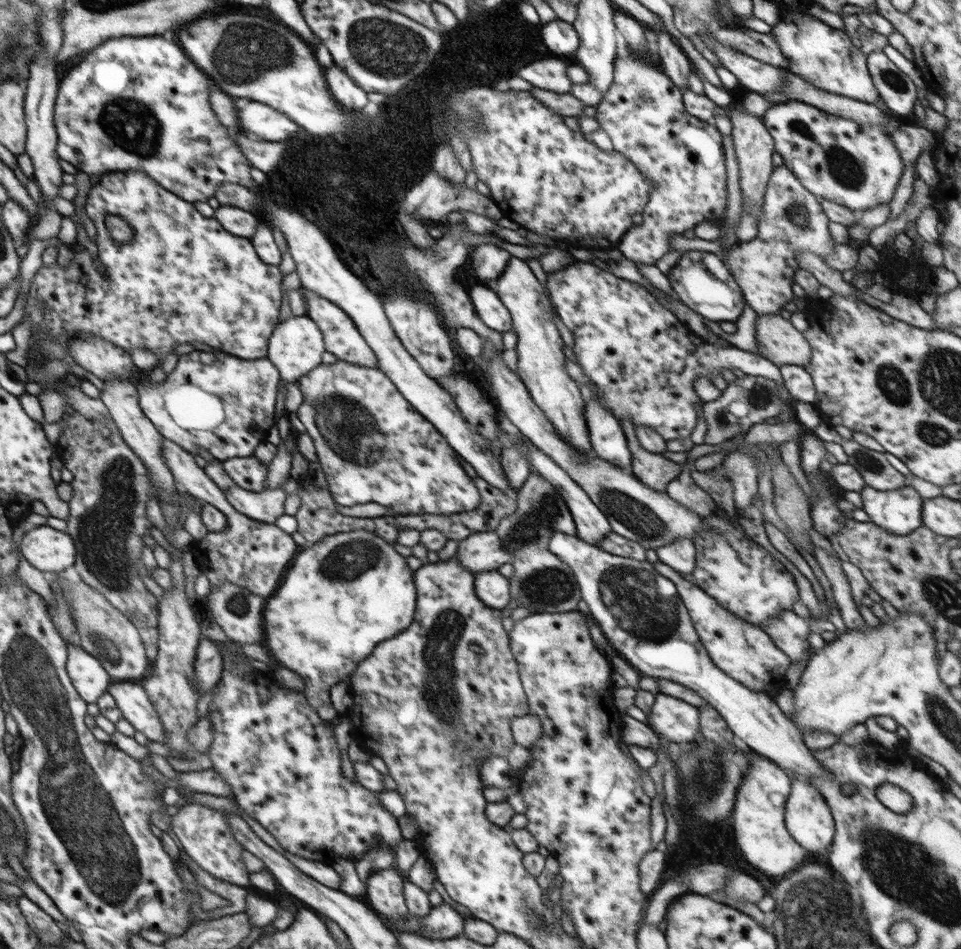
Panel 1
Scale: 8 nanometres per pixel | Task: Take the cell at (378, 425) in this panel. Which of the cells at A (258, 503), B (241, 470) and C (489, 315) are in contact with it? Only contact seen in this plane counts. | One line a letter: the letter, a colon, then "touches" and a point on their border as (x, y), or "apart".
A: apart
B: apart
C: apart

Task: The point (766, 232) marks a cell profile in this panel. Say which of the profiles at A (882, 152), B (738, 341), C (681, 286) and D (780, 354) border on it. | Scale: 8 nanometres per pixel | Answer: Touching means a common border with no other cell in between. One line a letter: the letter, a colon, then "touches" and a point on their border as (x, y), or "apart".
A: touches (800, 181)
B: touches (751, 307)
C: touches (737, 284)
D: touches (769, 313)

